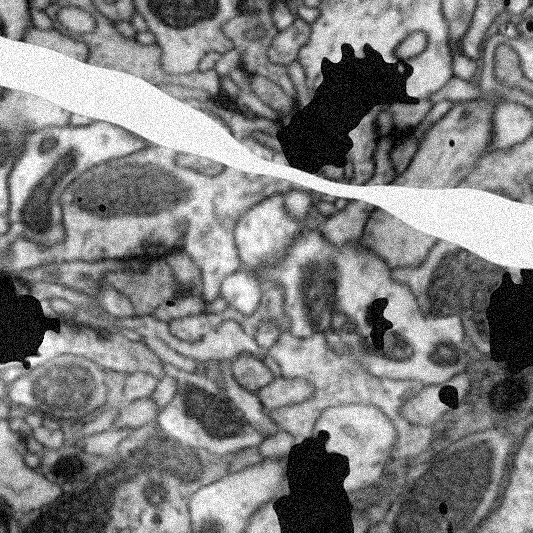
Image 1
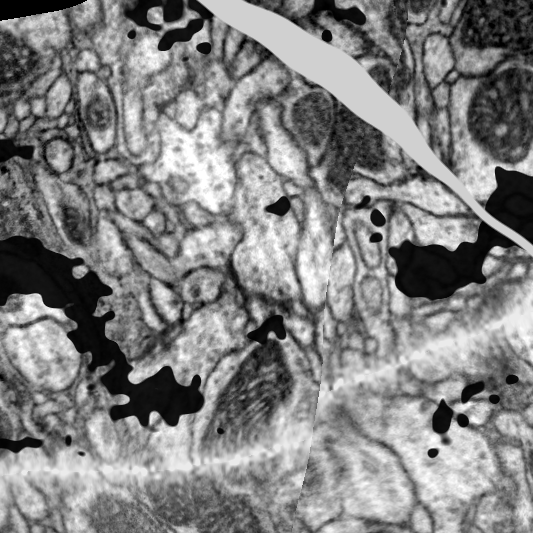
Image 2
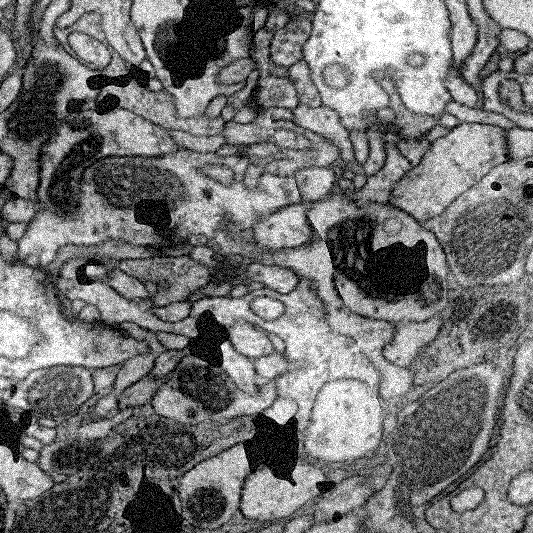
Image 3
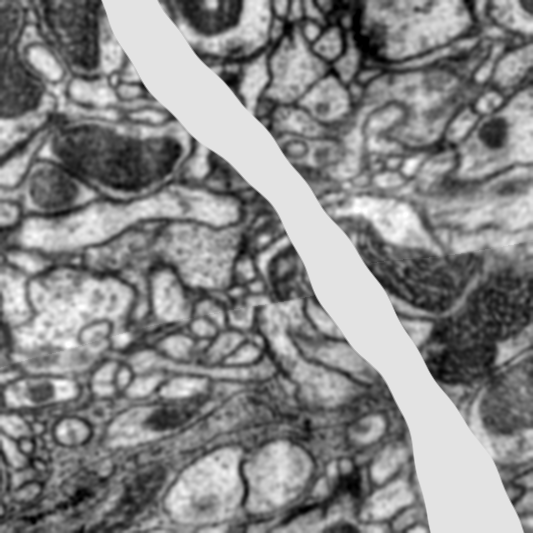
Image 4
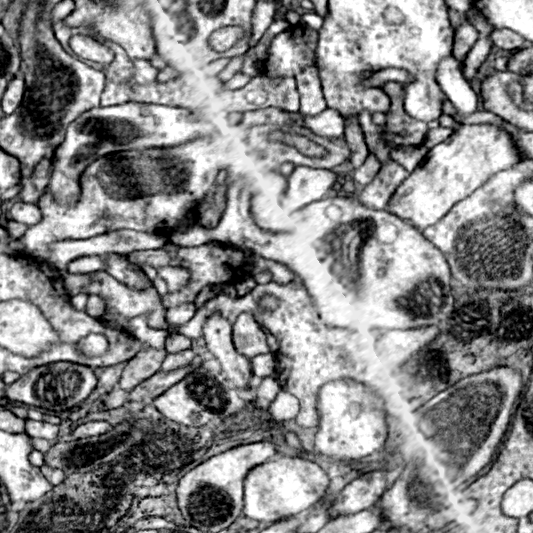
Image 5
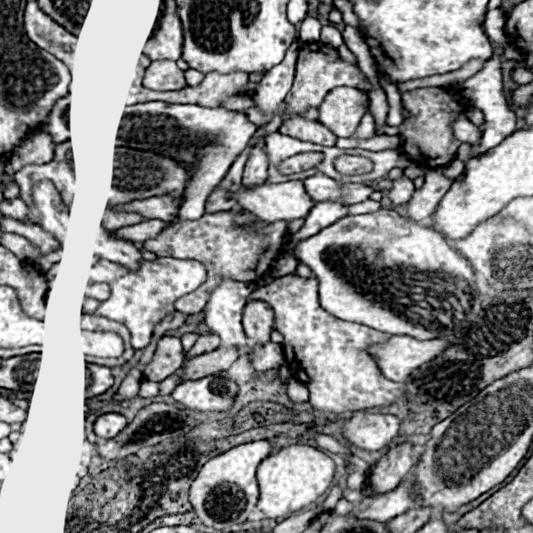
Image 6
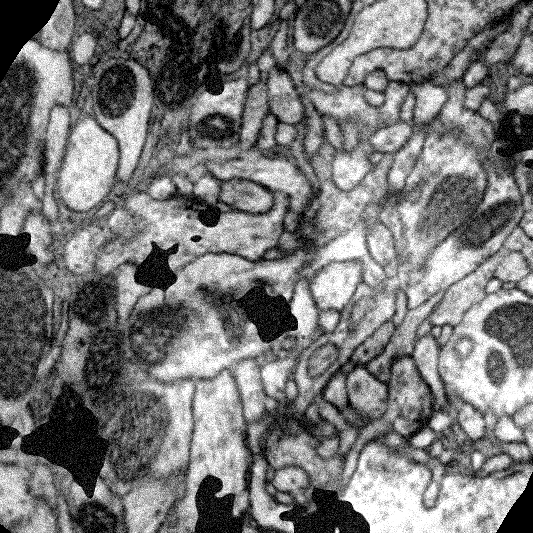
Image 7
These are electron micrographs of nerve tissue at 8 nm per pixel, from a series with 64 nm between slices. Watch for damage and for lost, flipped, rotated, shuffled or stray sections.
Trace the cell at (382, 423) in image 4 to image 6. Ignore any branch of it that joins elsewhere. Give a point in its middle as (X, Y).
(369, 432)

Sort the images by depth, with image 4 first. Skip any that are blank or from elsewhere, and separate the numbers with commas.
4, 2, 6, 7, 5, 3, 1

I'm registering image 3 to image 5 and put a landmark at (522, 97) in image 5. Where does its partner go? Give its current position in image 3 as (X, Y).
(524, 96)

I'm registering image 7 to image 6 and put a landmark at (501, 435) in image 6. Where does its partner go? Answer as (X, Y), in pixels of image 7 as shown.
(2, 342)

